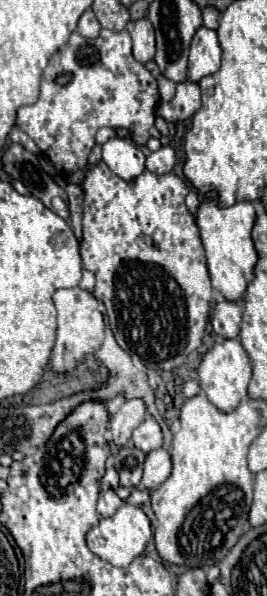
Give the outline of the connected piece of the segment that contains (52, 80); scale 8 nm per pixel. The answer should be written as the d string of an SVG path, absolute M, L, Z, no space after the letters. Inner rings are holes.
M102 30L100 36L94 40L88 40L78 32L72 32L68 42L50 58L48 66L44 68L38 102L22 106L18 110L16 126L36 142L36 146L50 158L50 162L58 172L72 174L86 166L90 150L94 148L96 130L102 126L134 128L136 144L146 144L150 136L160 138L160 132L154 126L154 108L158 98L160 94L154 76L146 70L144 64L140 64L132 56L132 40L128 30L122 32Z

